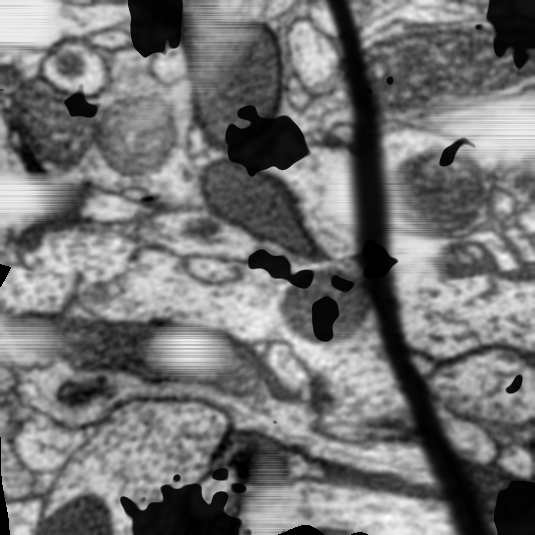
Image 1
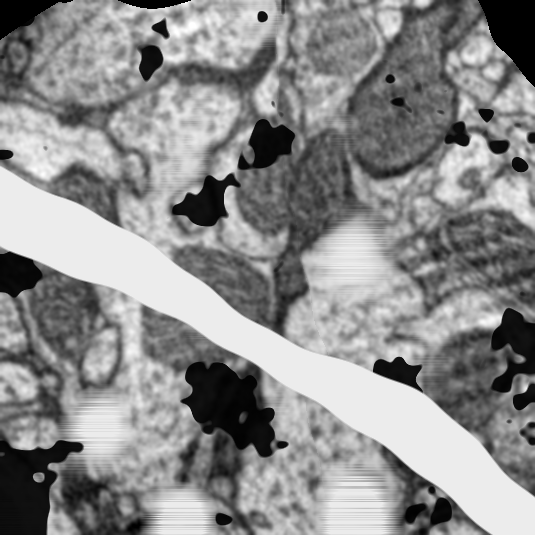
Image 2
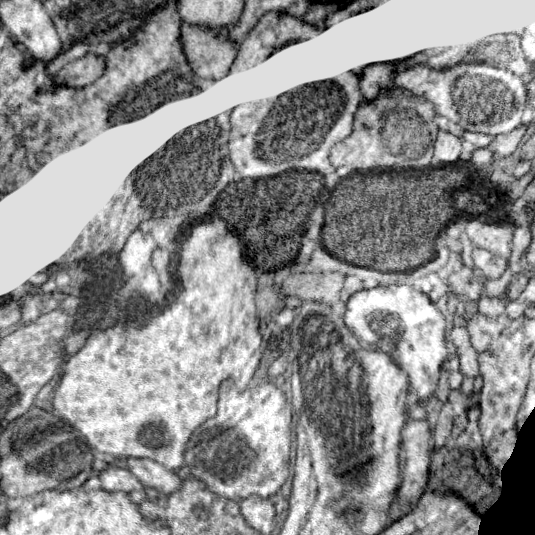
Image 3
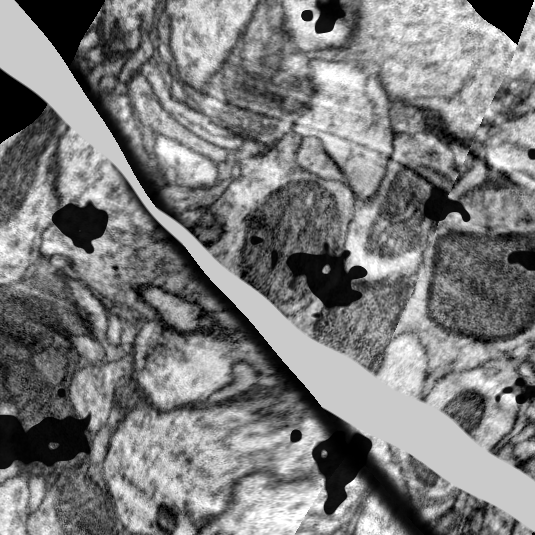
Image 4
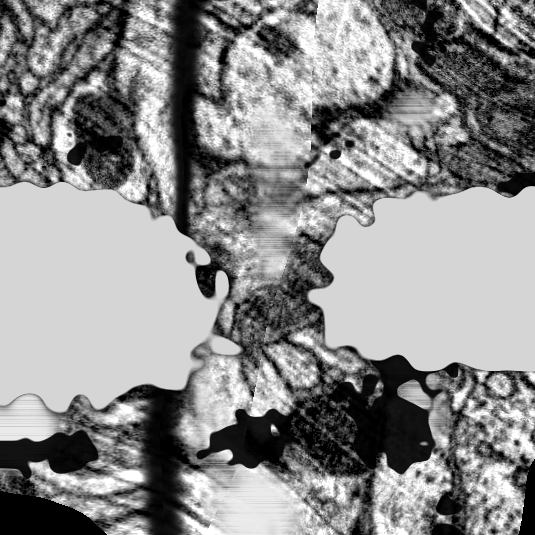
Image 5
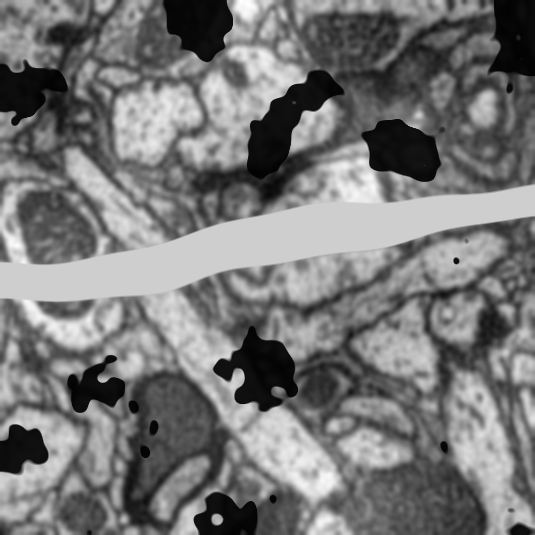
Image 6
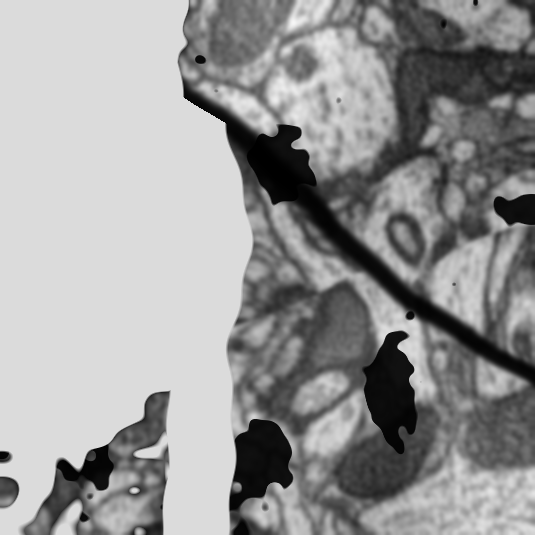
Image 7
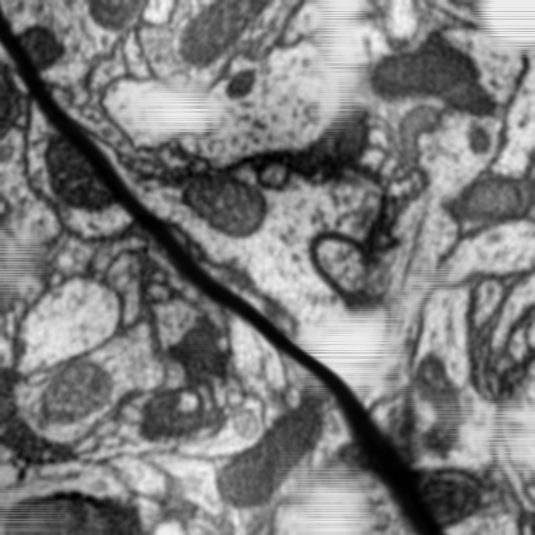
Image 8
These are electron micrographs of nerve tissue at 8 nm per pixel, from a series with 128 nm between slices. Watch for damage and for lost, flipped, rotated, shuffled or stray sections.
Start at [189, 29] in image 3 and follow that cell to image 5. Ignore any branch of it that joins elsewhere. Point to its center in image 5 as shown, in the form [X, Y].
[300, 369]

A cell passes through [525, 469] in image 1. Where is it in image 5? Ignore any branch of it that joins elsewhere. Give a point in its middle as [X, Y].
[451, 135]

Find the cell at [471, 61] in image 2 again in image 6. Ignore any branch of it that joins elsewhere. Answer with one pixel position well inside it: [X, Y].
[14, 383]

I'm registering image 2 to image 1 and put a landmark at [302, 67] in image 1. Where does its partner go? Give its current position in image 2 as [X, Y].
[445, 167]

